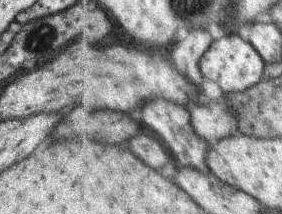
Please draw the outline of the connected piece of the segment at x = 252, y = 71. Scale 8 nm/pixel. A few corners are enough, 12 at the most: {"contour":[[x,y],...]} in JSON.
{"contour":[[239,35],[214,40],[200,68],[226,93],[261,82],[265,60]]}

